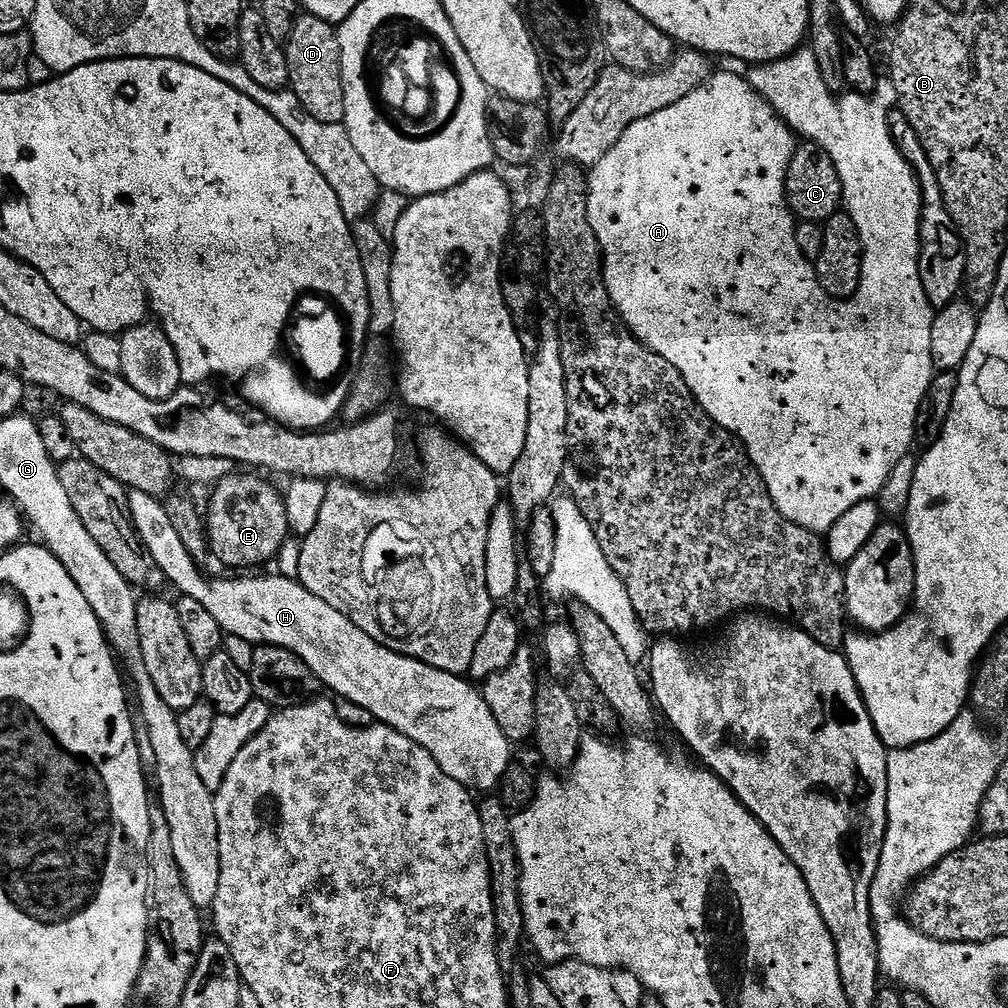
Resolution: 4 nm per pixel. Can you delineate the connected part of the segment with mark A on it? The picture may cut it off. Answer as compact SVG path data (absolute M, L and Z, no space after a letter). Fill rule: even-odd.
M807 46L797 48L774 64L749 67L747 72L749 85L732 72L717 71L680 102L675 102L674 106L666 106L666 110L658 110L658 114L650 114L650 118L634 122L634 126L630 126L630 130L626 130L618 143L587 173L588 217L604 258L604 281L620 319L646 347L654 350L654 354L666 358L670 366L680 371L704 413L743 444L744 451L752 459L762 482L766 482L766 490L770 490L770 498L780 513L806 530L826 534L834 522L846 514L846 510L879 497L886 478L890 478L890 470L894 470L894 466L898 466L898 462L913 451L916 419L932 388L932 375L937 371L930 354L934 309L922 290L920 278L921 181L912 173L907 160L909 157L898 147L894 132L890 130L889 118L894 110L890 104L890 94L884 96L880 92L878 96L873 96L872 93L863 95L852 92L843 101L836 100L837 93L826 86L812 49ZM771 107L801 136L801 141L816 144L837 168L843 207L855 224L863 244L860 285L851 299L829 299L822 294L813 261L807 260L802 250L798 250L798 220L788 207L784 192L787 167L797 150L798 140L772 113Z

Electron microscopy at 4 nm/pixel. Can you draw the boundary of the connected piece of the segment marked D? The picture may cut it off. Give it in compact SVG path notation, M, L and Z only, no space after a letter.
M300 14L297 15L294 30L290 30L290 38L284 48L290 90L311 116L327 124L343 124L346 114L340 47L336 33L337 29L322 18Z

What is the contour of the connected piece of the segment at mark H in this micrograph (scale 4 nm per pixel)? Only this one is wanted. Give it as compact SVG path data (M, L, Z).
M144 492L127 493L128 498L128 512L132 515L132 524L136 527L136 534L140 537L140 542L144 546L145 552L152 557L152 560L162 570L165 581L169 585L173 584L177 588L177 593L180 596L189 596L195 601L200 602L202 606L210 612L211 617L218 622L218 626L224 634L230 636L237 636L245 639L246 642L252 645L273 644L276 647L284 647L288 651L292 651L305 665L313 672L317 681L321 685L324 684L332 692L337 692L335 695L342 700L349 700L354 702L354 706L362 706L362 710L366 710L372 716L373 721L384 724L388 728L398 730L398 734L406 734L406 738L410 738L418 746L422 746L434 758L434 762L438 762L438 766L442 766L442 770L446 774L450 774L450 778L454 778L454 782L458 782L462 787L471 790L473 793L488 794L488 792L497 787L502 778L502 774L506 774L508 765L513 763L514 756L512 756L513 745L506 738L506 734L502 734L502 728L498 726L498 722L494 722L494 714L490 714L490 706L486 706L481 689L475 683L469 682L463 675L455 676L446 670L438 670L434 666L426 666L426 662L415 660L409 656L398 654L394 650L390 650L386 646L382 646L378 642L374 642L374 638L367 636L362 629L354 622L350 622L350 618L344 613L334 610L334 606L330 606L330 602L322 602L322 598L318 598L314 594L310 594L310 590L306 590L300 585L299 579L291 580L279 574L271 574L272 576L252 576L256 574L244 574L241 580L207 580L205 573L197 567L193 558L186 552L182 541L178 538L177 531L173 529L173 524L167 517L167 510L165 505L161 503L155 496L148 496Z

